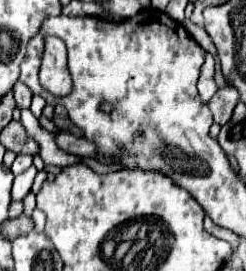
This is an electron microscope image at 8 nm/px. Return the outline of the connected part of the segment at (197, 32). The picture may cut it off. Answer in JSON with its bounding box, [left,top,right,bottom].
[182,18,216,59]

